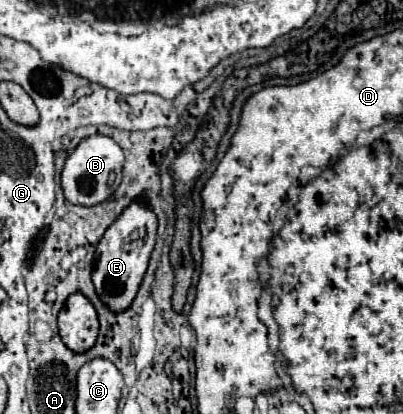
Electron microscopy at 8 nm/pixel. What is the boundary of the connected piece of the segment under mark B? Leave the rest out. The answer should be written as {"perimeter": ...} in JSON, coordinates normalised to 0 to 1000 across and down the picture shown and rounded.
{"perimeter":[[[231,324],[231,329],[206,333],[196,353],[161,386],[161,401],[151,415],[151,454],[161,464],[161,478],[201,498],[236,498],[266,483],[300,444],[305,391],[310,391],[305,362],[280,333],[256,329],[256,324]]]}

